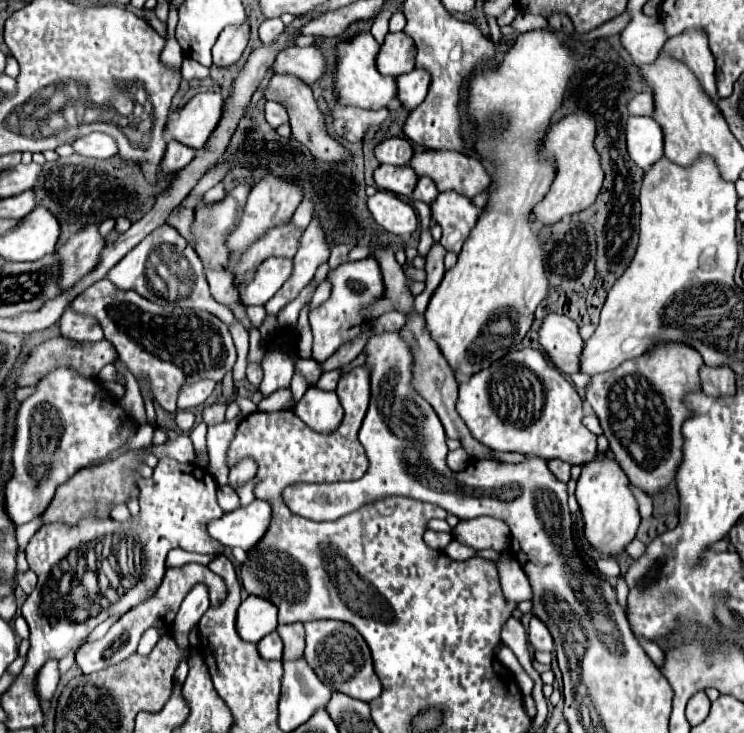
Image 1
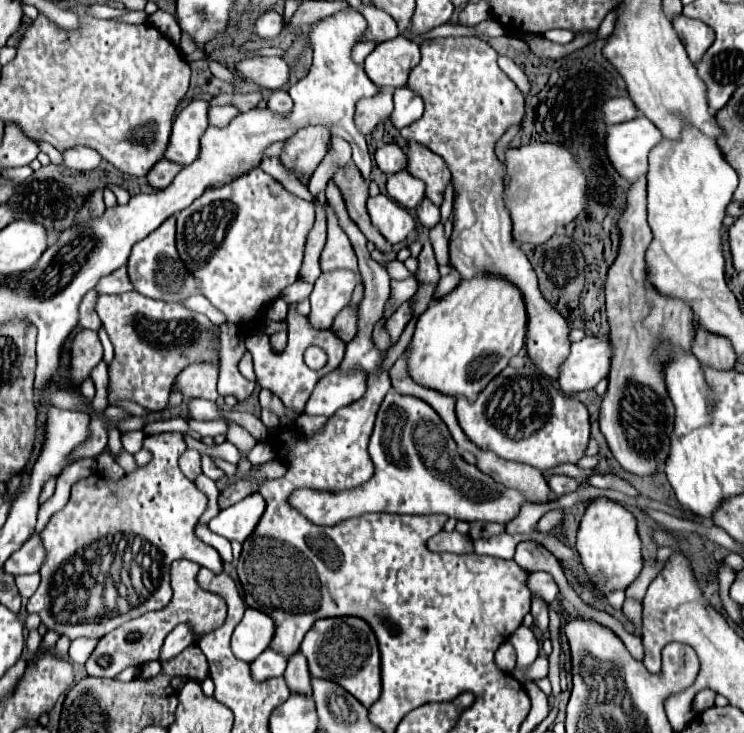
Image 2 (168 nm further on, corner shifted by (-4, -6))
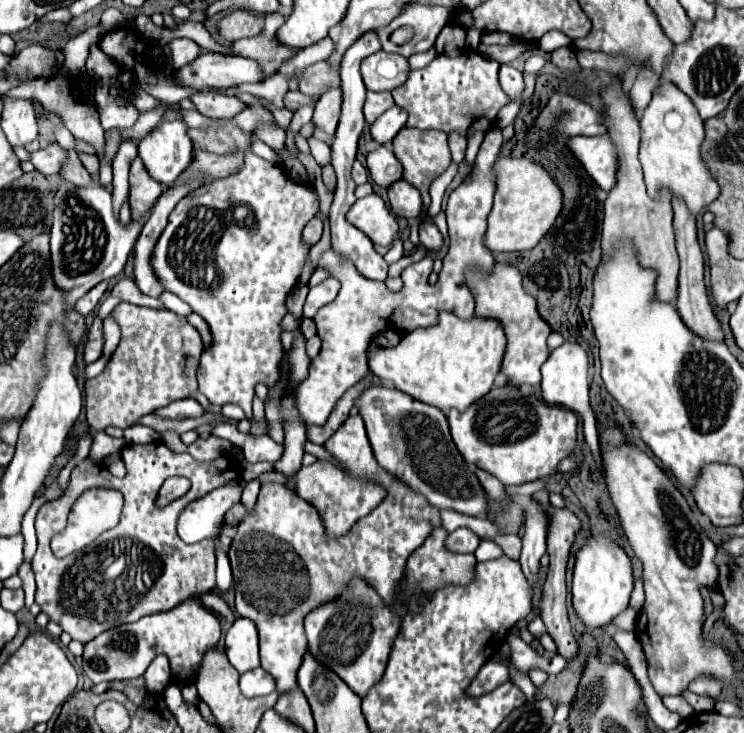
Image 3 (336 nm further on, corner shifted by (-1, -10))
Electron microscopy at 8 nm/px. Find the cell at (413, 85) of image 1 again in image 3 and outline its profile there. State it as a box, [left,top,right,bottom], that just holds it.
[370,106,408,144]

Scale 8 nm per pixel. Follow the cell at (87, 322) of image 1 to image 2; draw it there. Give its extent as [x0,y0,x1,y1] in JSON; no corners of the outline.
[79,290,101,332]

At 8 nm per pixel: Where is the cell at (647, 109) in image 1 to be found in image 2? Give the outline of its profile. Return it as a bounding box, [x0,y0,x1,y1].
[603,98,637,124]

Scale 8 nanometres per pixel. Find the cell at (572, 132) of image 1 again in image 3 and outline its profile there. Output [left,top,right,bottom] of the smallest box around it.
[484,158,562,252]

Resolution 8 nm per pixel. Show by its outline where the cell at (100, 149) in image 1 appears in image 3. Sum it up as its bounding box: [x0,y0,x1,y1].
[30,144,66,174]

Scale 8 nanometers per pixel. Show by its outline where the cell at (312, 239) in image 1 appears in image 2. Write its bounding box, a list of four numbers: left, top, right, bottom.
[264,298,288,321]

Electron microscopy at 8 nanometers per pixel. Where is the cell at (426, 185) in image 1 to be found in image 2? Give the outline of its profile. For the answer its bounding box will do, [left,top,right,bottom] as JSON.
[417,198,439,228]

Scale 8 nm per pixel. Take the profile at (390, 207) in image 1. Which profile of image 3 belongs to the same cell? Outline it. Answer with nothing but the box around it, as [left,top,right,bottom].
[348,194,398,246]

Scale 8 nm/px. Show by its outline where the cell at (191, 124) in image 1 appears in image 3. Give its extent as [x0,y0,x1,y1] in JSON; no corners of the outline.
[138,120,192,186]

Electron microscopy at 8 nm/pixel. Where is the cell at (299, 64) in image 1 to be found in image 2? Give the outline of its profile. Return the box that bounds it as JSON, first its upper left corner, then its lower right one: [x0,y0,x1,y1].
[237,56,291,90]

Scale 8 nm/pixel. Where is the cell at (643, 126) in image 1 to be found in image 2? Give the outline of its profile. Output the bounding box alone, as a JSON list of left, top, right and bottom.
[607,114,661,182]

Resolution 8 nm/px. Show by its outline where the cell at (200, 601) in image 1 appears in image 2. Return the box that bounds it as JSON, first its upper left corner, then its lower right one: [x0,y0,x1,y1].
[159,624,195,660]

